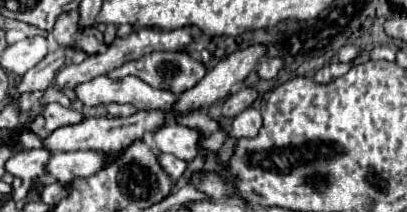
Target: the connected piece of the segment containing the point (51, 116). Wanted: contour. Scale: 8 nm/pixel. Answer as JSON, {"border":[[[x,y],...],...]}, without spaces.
{"border":[[[47,104],[47,106],[37,106],[41,108],[43,116],[45,116],[45,128],[47,130],[57,130],[57,126],[73,126],[77,122],[83,122],[83,114],[73,110],[73,108],[65,108],[61,104]]]}

